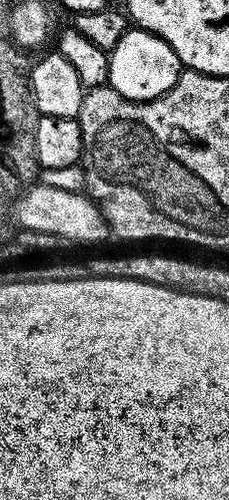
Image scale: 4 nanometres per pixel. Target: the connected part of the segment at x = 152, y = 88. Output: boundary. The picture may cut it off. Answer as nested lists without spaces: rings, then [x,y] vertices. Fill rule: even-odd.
[[[129,29],[122,37],[122,41],[118,41],[118,45],[114,45],[114,49],[108,56],[108,64],[110,73],[107,86],[122,93],[122,97],[139,103],[165,95],[178,81],[182,70],[178,53],[174,53],[174,49],[170,49],[170,45],[166,45],[166,41],[162,41],[162,37],[139,29]]]

